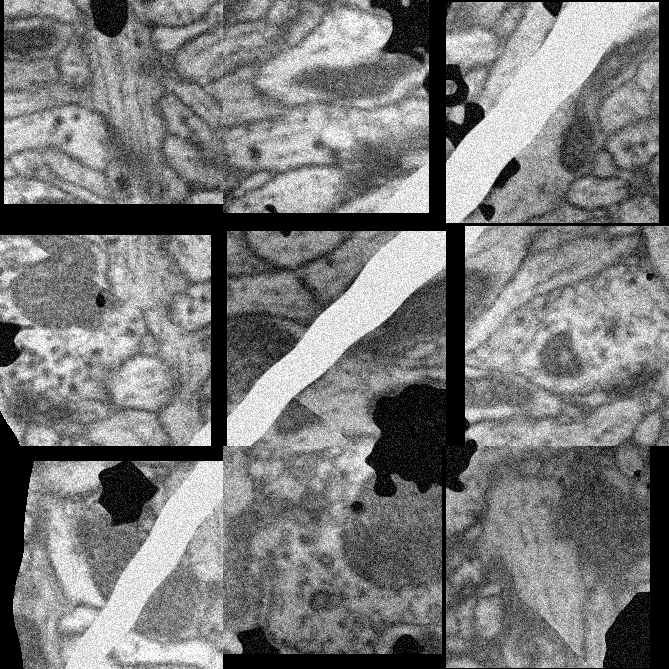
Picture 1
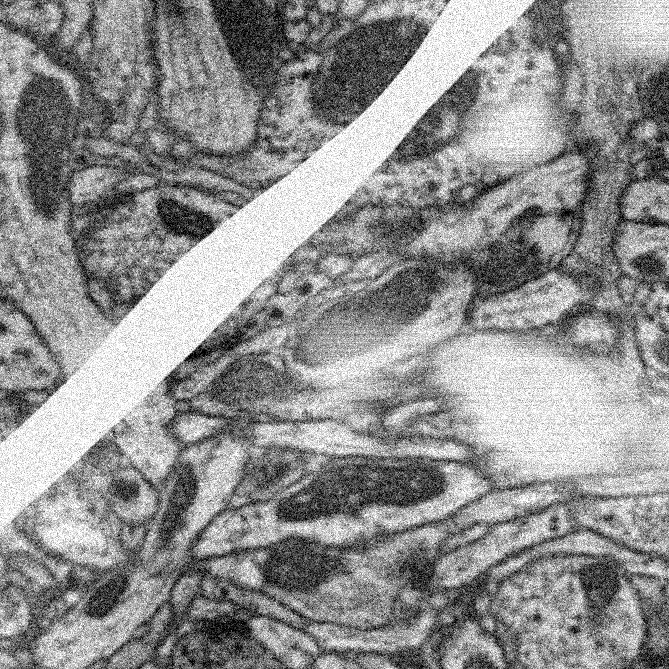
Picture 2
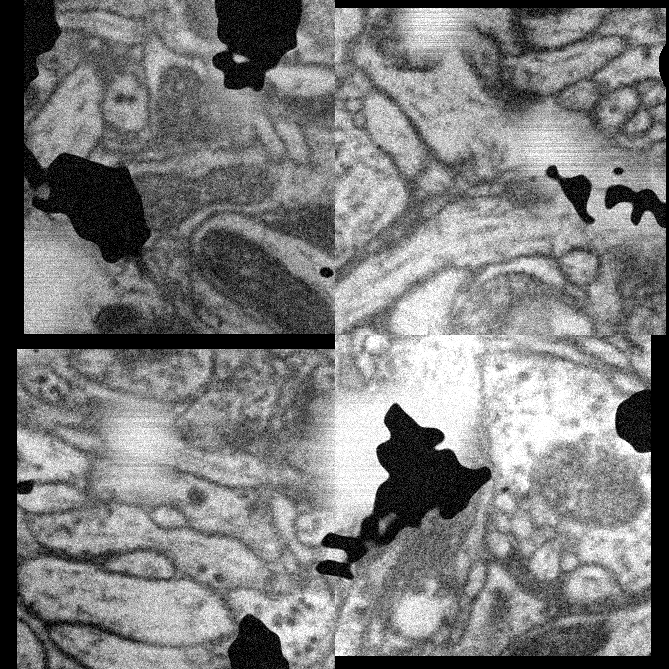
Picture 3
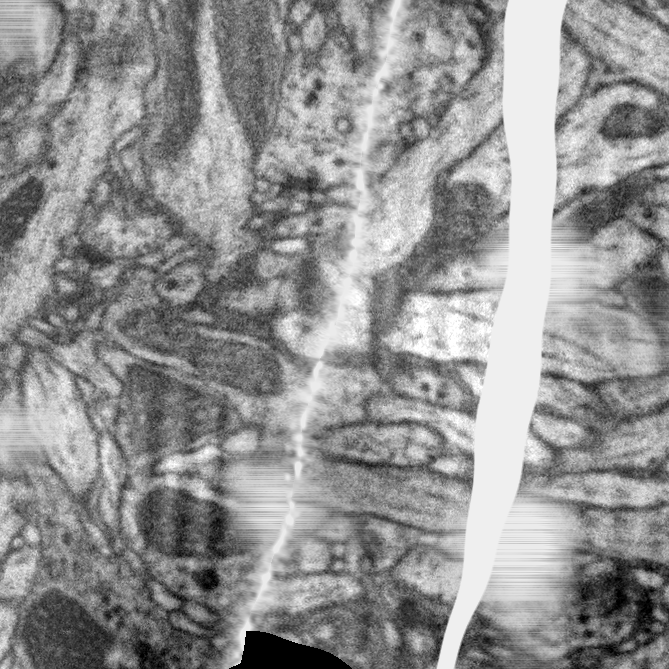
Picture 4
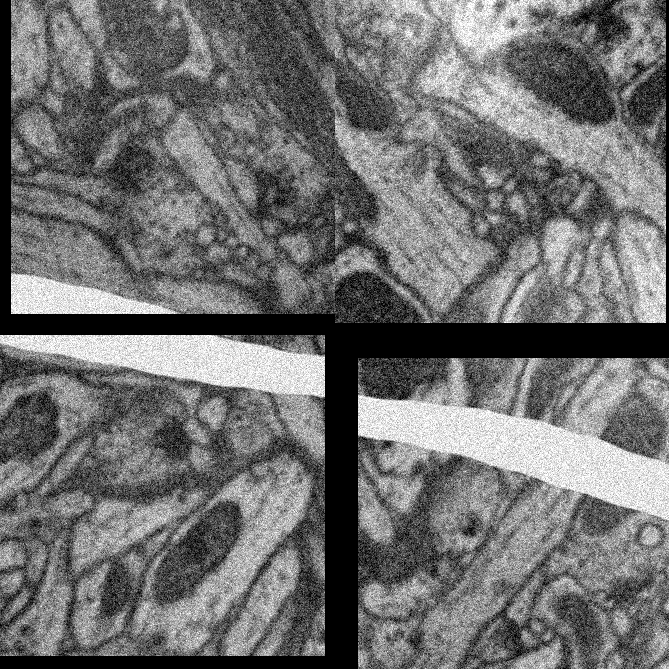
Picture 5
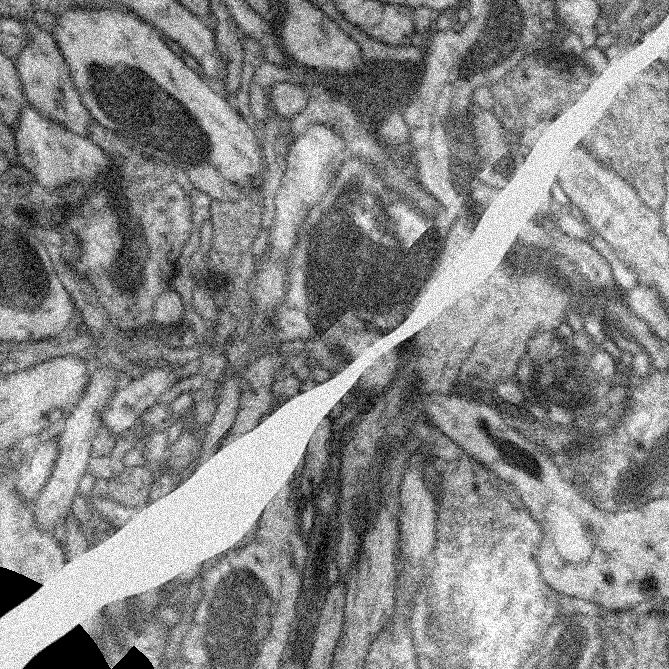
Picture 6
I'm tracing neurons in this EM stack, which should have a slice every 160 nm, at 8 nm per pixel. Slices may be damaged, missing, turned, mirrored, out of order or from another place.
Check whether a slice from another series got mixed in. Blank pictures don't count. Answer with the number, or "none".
none

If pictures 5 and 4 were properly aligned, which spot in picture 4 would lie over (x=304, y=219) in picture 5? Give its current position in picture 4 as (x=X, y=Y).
(x=320, y=181)

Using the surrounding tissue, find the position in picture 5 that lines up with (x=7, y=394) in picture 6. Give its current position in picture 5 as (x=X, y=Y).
(x=30, y=264)

